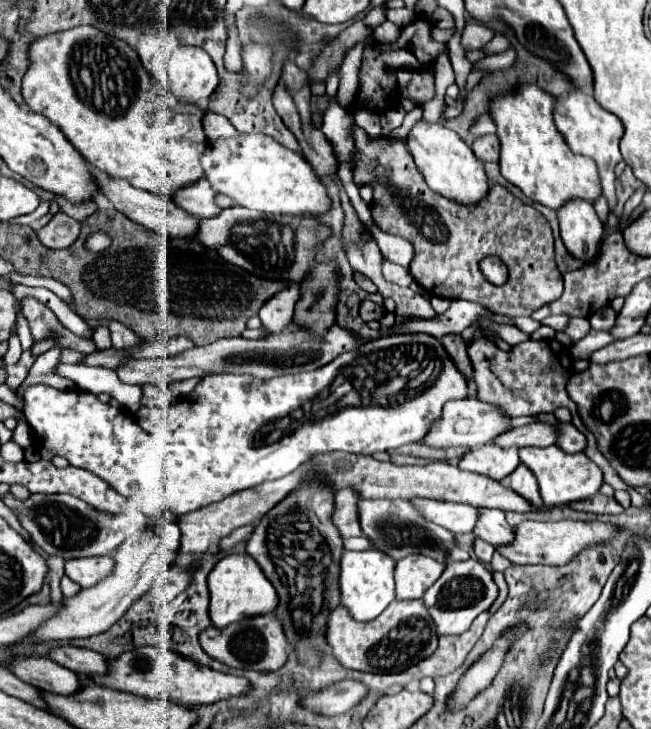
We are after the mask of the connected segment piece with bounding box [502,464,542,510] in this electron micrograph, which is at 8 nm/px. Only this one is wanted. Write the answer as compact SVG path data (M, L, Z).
M520 464L506 480L502 480L502 484L510 490L514 490L516 494L520 494L524 500L528 500L534 508L542 510L542 500L538 496L538 484L534 480L534 474L524 466Z

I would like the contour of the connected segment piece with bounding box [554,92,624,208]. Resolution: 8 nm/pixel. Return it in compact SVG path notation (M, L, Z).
M570 92L564 98L558 98L556 102L556 110L554 110L554 124L556 128L562 132L564 140L568 142L568 146L572 148L574 154L582 154L588 156L596 162L598 166L598 174L600 174L600 182L602 182L602 192L610 202L610 208L614 206L614 166L622 160L620 154L620 140L624 134L624 126L620 122L618 116L614 116L612 112L608 112L606 108L602 108L592 94L586 92Z

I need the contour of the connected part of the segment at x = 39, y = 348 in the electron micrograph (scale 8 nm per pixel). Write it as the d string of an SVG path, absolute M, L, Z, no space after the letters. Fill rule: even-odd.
M44 338L44 340L34 342L32 348L30 348L30 352L32 352L34 356L40 356L40 354L44 354L46 350L50 350L54 344L58 344L58 340L54 340L54 338Z

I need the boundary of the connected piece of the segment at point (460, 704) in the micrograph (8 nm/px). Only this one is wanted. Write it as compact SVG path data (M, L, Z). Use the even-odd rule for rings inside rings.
M518 622L510 628L506 628L506 632L502 632L498 636L498 640L494 642L494 646L490 650L486 650L458 680L456 690L452 692L450 700L448 700L448 710L464 710L468 706L468 702L472 698L476 698L480 692L484 692L486 688L492 686L496 674L500 672L504 658L510 650L512 644L516 644L528 630L526 622Z

